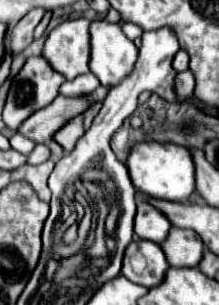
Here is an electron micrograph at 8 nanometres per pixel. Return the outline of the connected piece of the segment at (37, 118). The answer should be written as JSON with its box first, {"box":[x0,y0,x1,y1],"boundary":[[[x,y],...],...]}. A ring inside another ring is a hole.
{"box":[18,87,108,143],"boundary":[[[98,87],[92,95],[88,97],[62,97],[58,95],[56,101],[52,101],[48,107],[32,113],[20,127],[18,133],[22,133],[24,137],[32,139],[34,143],[46,143],[52,139],[52,135],[72,117],[76,117],[78,113],[82,113],[84,109],[90,107],[90,103],[102,101],[106,97],[108,89],[106,87]]]}

